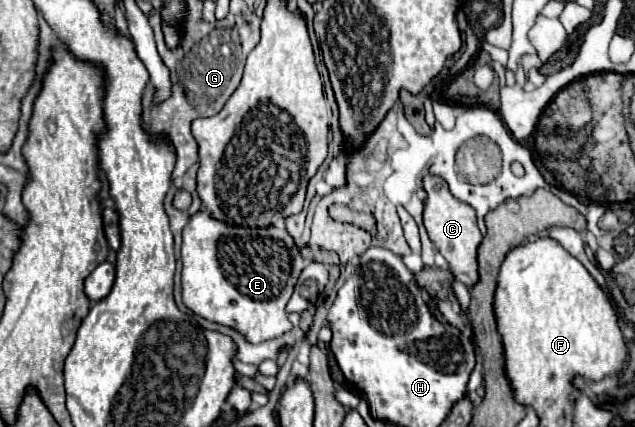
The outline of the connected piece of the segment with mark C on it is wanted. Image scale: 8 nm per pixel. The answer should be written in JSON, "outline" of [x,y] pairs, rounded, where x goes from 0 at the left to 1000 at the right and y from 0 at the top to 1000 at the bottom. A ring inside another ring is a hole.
{"outline":[[[668,415],[668,447],[674,457],[668,475],[668,527],[677,560],[706,611],[712,644],[734,672],[746,672],[746,663],[753,663],[753,578],[759,569],[759,546],[753,536],[746,489],[715,466],[702,438],[702,424],[693,415]]]}

